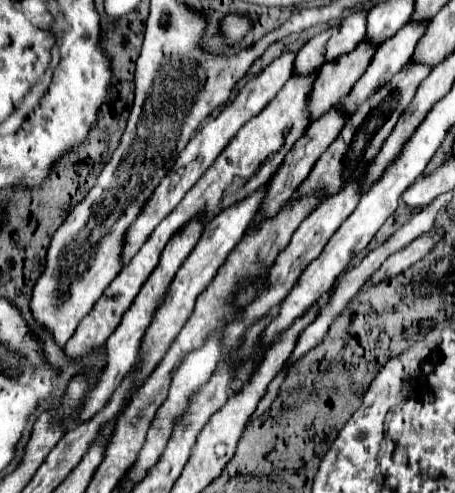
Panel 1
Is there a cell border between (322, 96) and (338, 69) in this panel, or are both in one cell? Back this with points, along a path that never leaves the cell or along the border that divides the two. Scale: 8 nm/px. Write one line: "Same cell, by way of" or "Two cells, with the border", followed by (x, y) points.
Same cell, by way of (333, 83)

